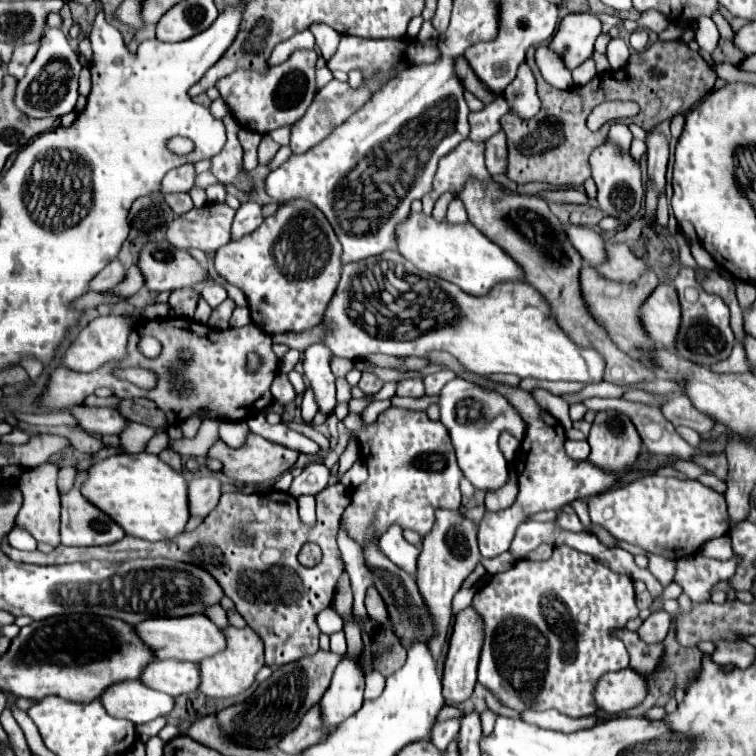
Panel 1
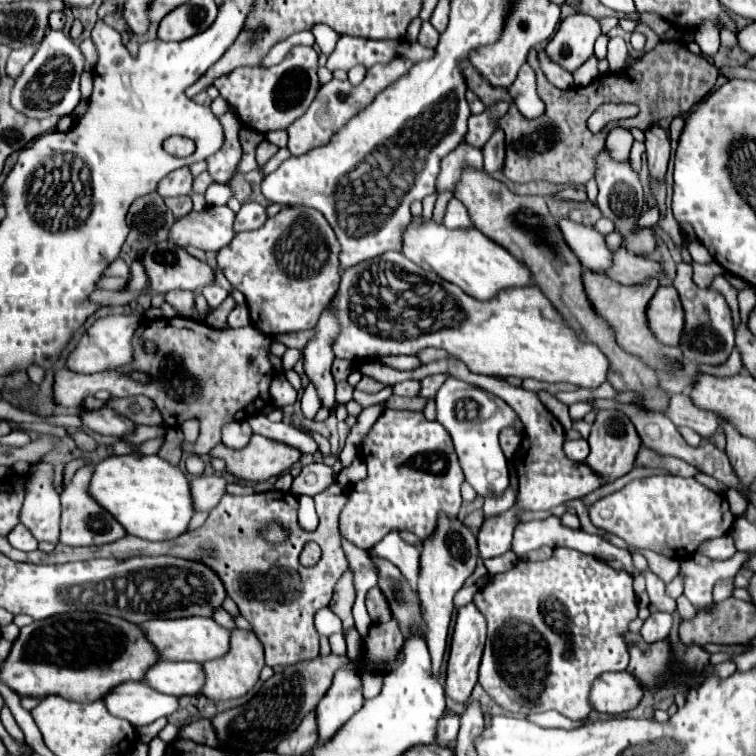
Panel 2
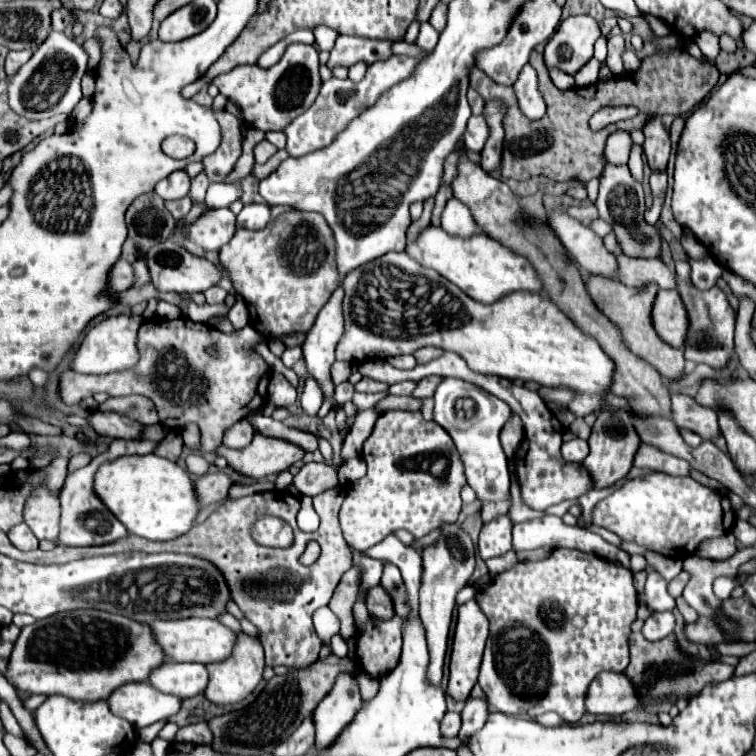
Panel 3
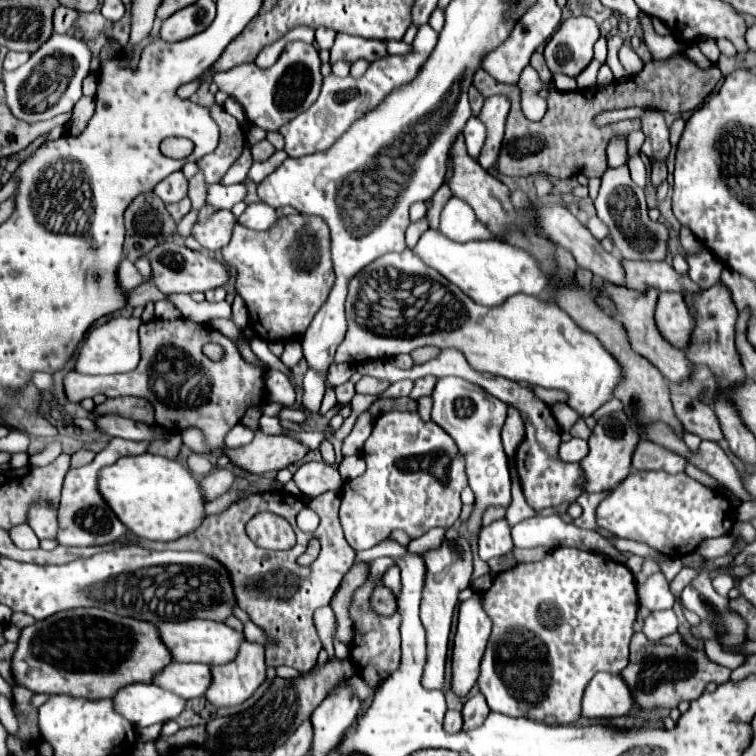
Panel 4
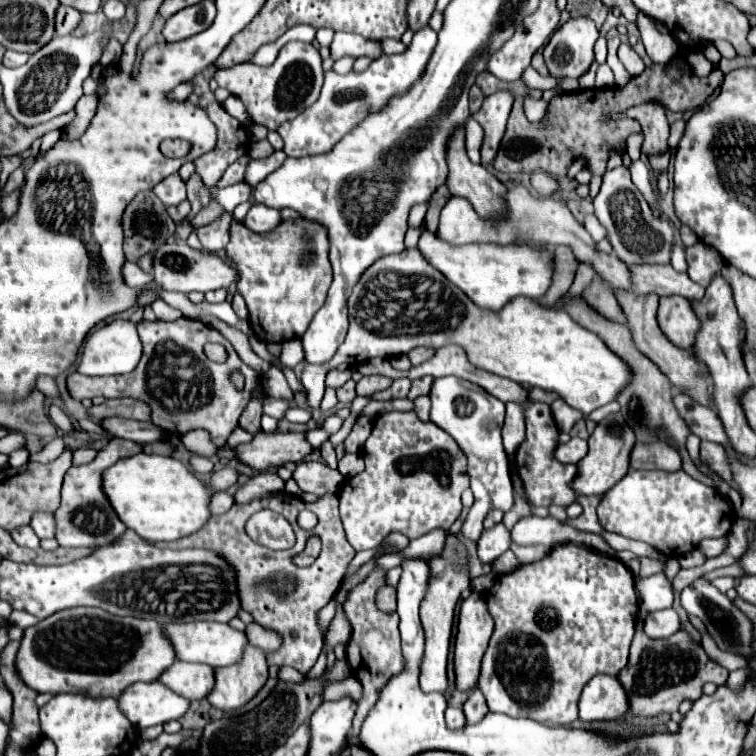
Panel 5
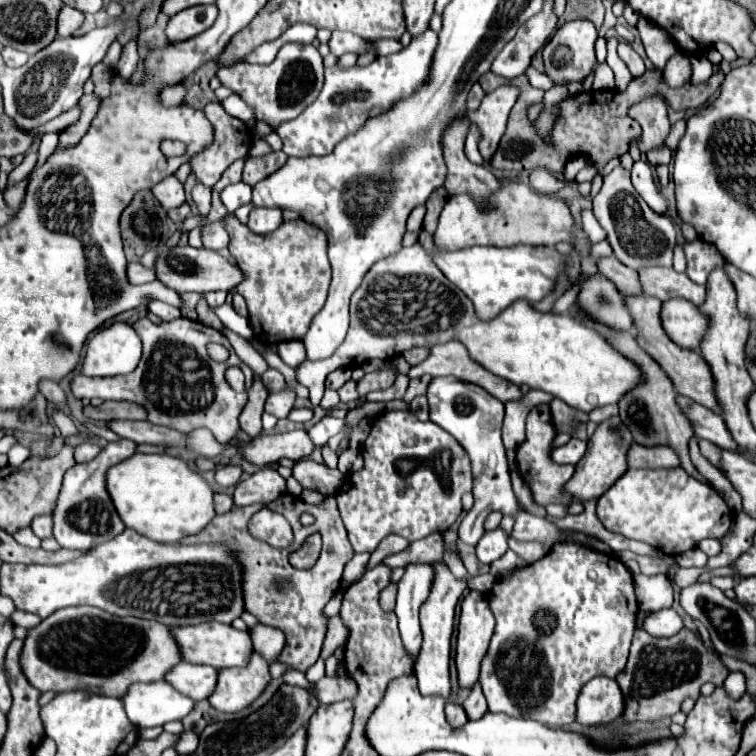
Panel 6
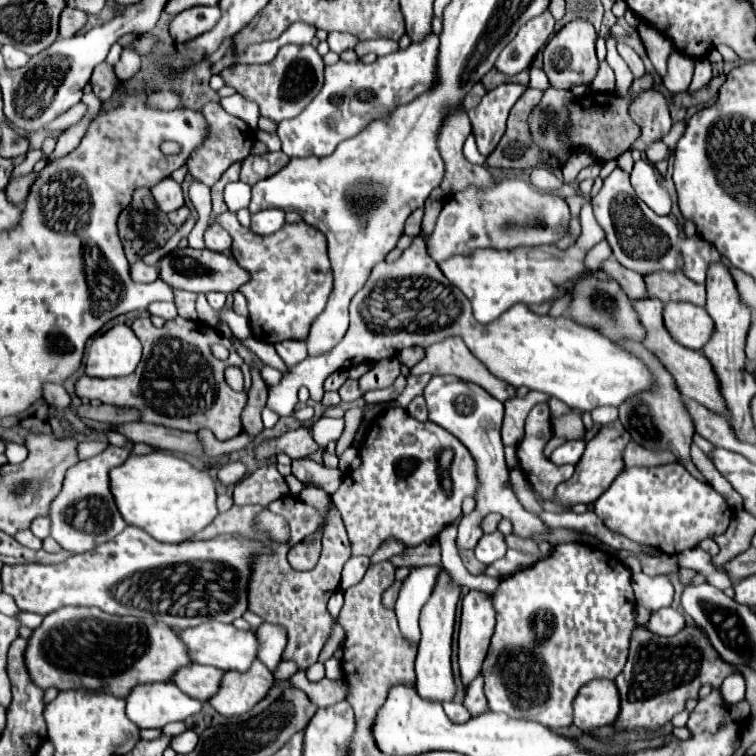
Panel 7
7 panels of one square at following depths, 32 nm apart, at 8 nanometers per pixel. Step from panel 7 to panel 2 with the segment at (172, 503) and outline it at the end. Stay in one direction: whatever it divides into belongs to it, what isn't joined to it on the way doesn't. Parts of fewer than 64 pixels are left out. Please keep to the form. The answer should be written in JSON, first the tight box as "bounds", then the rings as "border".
{"bounds":[88,454,194,540],"border":[[[124,454],[110,456],[96,464],[88,494],[110,512],[128,534],[144,540],[172,540],[188,530],[194,514],[190,482],[184,470],[168,464],[160,456]]]}

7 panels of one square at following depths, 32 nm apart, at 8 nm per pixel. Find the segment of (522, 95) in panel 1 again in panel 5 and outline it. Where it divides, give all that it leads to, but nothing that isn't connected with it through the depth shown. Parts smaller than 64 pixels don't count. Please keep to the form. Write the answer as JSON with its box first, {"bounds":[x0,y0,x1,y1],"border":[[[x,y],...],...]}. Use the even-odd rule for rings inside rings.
{"bounds":[522,66,557,122],"border":[[[528,66],[528,68],[524,70],[522,80],[524,80],[524,84],[526,84],[530,90],[552,90],[552,88],[557,86],[555,78],[551,76],[542,77],[534,68],[532,68],[532,66]],[[527,97],[524,101],[524,112],[530,122],[539,122],[539,120],[535,119],[541,119],[547,107],[548,104],[543,98],[535,100]]]}

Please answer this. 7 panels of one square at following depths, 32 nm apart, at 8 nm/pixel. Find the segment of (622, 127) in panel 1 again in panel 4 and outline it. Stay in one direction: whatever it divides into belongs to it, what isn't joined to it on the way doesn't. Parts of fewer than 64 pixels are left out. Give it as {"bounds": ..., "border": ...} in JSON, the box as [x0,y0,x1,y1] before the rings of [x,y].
{"bounds":[606,136,628,166],"border":[[[614,136],[608,142],[606,158],[608,158],[608,166],[626,164],[626,160],[628,160],[628,138],[626,136]]]}

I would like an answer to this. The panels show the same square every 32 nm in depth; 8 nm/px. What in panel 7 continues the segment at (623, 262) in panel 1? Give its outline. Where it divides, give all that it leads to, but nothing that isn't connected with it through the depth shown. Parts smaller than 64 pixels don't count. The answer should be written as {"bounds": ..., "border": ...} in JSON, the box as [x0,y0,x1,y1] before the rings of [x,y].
{"bounds":[644,272,706,306],"border":[[[652,272],[644,276],[648,294],[660,298],[662,302],[670,300],[686,300],[696,306],[706,304],[706,288],[704,284],[696,284],[688,280],[682,272]]]}

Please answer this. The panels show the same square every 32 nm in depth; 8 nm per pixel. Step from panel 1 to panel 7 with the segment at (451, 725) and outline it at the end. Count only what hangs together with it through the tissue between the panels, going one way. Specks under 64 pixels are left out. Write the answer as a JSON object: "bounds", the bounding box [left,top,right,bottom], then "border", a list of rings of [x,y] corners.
{"bounds":[444,702,470,724],"border":[[[448,702],[448,704],[444,704],[444,710],[446,710],[446,716],[458,724],[464,724],[470,718],[468,710],[460,702]]]}

